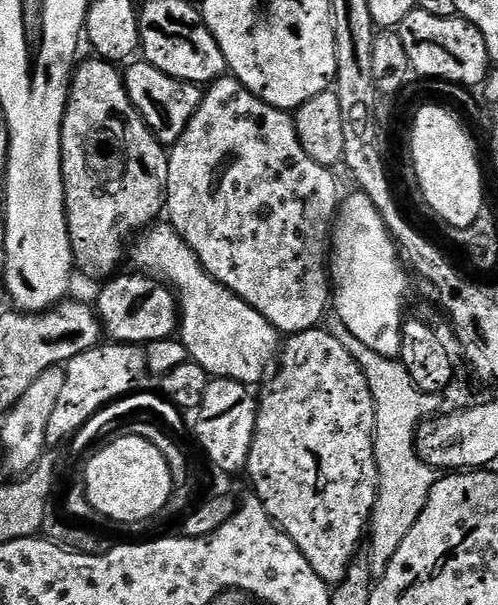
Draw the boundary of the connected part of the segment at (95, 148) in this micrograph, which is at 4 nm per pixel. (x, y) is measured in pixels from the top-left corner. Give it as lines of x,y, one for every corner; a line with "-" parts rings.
89,58
77,65
72,73
70,82
70,98
66,101
66,113
62,123
62,181
64,182
64,194
66,195
66,221
68,222
68,234
70,245
74,251
74,263
79,273
86,276
102,276
110,278
119,271
118,263
124,260
128,252
128,240
126,236
133,237
143,230
151,227
163,215
166,206
166,187
168,186
168,162
170,161
167,149
160,141
150,133
150,128
144,122
138,107
132,102
132,98
126,89
126,82
121,71
117,72
111,61
101,58

